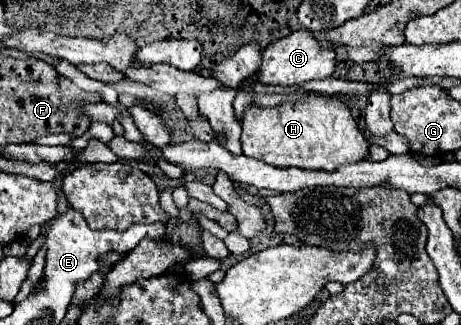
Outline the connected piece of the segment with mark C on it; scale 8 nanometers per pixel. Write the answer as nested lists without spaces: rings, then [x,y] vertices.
[[[301,29],[301,31],[295,31],[271,45],[267,45],[261,53],[261,67],[257,71],[257,77],[263,85],[283,85],[283,87],[291,87],[291,85],[303,85],[307,81],[313,81],[313,79],[325,79],[333,73],[335,69],[335,53],[333,49],[323,49],[317,39]]]

